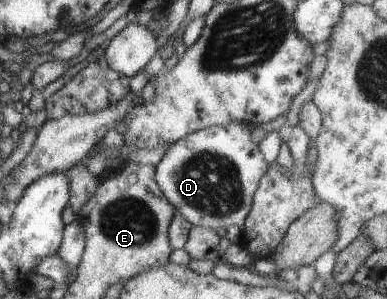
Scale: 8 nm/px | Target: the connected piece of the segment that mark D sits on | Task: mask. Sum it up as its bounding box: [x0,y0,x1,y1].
[155,121,269,229]

